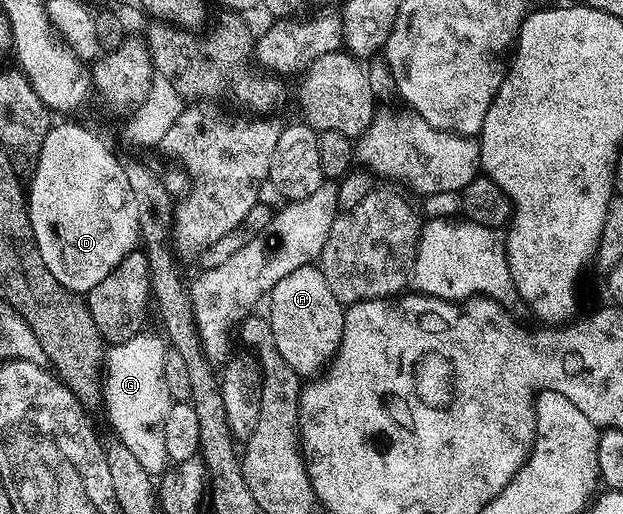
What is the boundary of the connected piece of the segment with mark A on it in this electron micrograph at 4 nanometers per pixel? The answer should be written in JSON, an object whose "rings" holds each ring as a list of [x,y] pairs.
{"rings":[[[304,265],[299,271],[291,271],[287,279],[275,283],[267,295],[268,301],[269,330],[279,355],[283,355],[285,362],[302,379],[320,374],[317,372],[321,368],[324,370],[337,356],[345,326],[345,309],[335,295],[331,295],[331,287],[327,287],[327,279],[320,268]]]}

